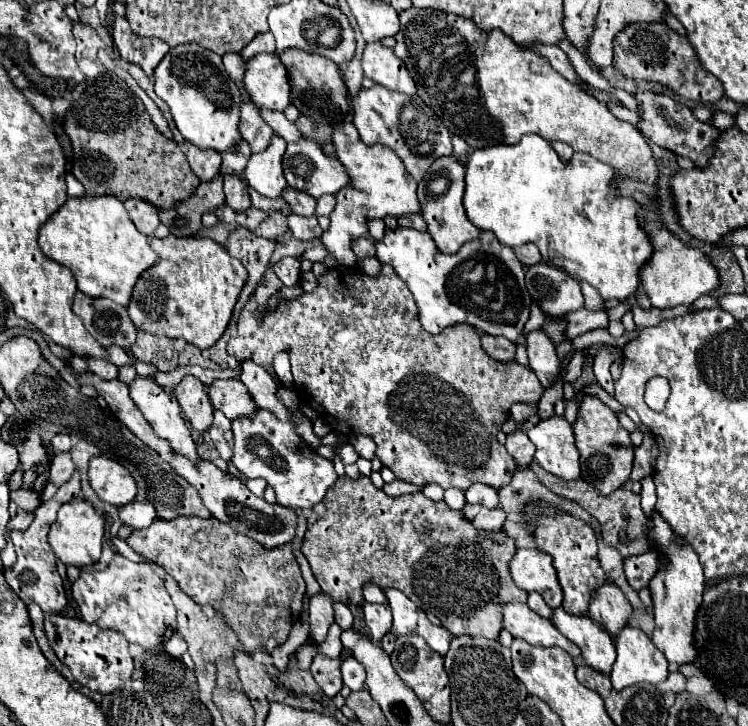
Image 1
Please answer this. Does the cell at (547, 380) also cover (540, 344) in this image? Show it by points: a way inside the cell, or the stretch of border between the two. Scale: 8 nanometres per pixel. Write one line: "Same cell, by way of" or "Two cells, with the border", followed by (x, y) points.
Same cell, by way of (551, 362)

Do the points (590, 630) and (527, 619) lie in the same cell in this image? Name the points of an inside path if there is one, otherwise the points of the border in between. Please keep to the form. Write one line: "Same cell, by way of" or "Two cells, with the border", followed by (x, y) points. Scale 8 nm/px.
Two cells, with the border (551, 619), (556, 629), (580, 648), (580, 661)

